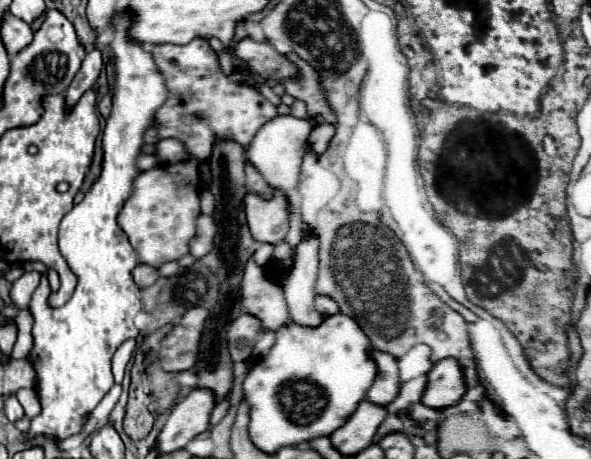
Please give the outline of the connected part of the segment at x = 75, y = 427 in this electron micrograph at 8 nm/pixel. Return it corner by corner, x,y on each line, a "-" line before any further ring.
118,19
114,25
114,39
110,49
116,57
116,81
114,81
114,101
112,113
106,121
106,129
102,135
102,171
98,179
92,183
90,191
84,195
82,203
74,205
72,211
62,219
58,231
58,247
70,269
74,271
78,283
70,301
60,309
42,309
42,285
32,295
30,313
34,317
32,337
34,345
30,351
30,363
36,371
36,395
40,401
40,415
36,415
30,423
30,429
24,433
30,443
34,437
52,437
54,441
64,441
70,435
78,435
84,429
92,409
102,401
102,397
112,389
112,357
116,349
130,337
138,337
138,329
134,325
134,317
142,311
140,305
140,289
132,279
132,269
138,265
138,255
132,249
126,233
118,227
116,217
124,205
124,201
132,195
134,179
140,175
136,169
136,161
144,147
146,129
154,127
154,115
164,105
168,91
164,85
164,77
158,71
150,53
146,53
138,43
130,43
126,39
126,19

